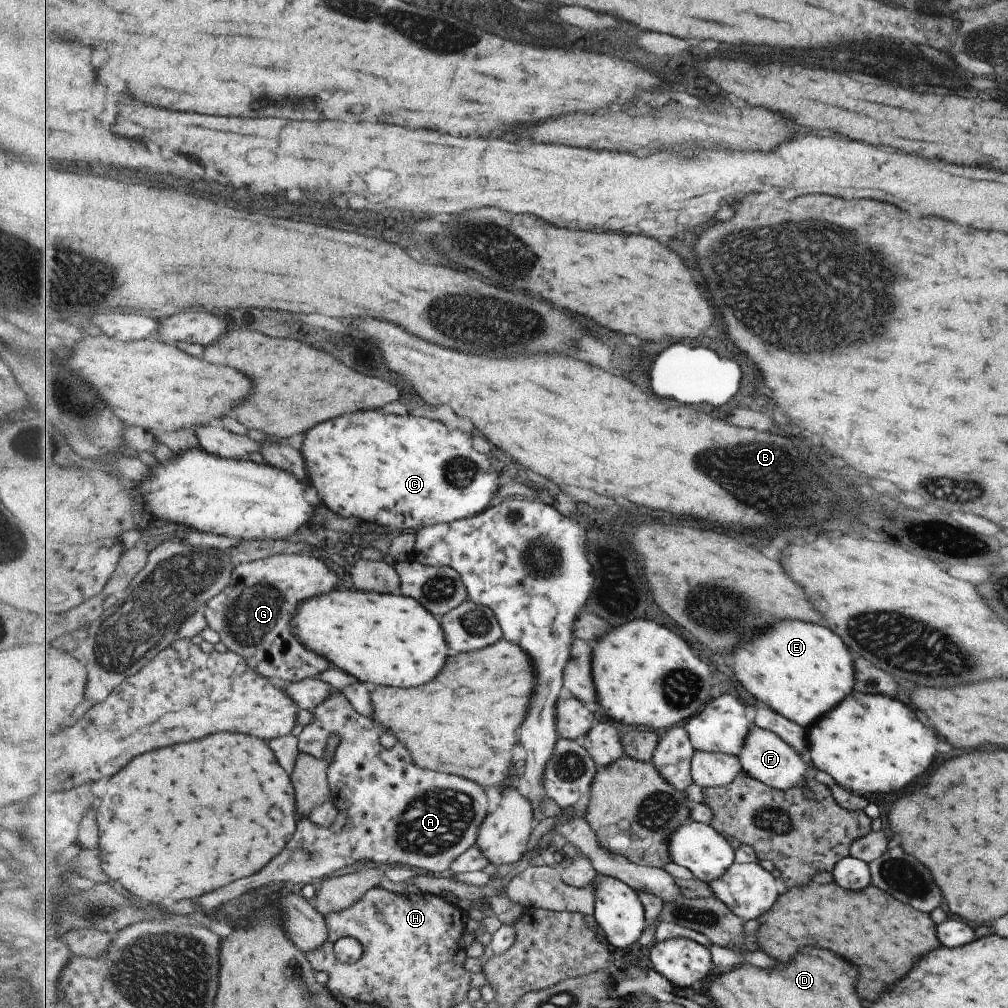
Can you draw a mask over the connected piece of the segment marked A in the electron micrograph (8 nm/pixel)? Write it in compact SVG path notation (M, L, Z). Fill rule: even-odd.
M336 689L335 694L310 712L313 718L298 736L300 751L327 761L330 796L338 809L336 819L330 826L317 826L308 818L299 820L297 834L283 854L251 878L201 896L199 904L203 910L211 910L241 896L241 892L269 882L287 880L300 887L311 884L313 878L325 880L325 876L343 874L347 868L363 864L379 864L388 869L401 864L449 877L455 860L477 845L489 808L489 798L479 784L461 776L419 768L403 742L397 742L390 750L385 748L379 742L381 728L371 716L356 712L341 690ZM330 734L339 738L333 754L327 746Z

